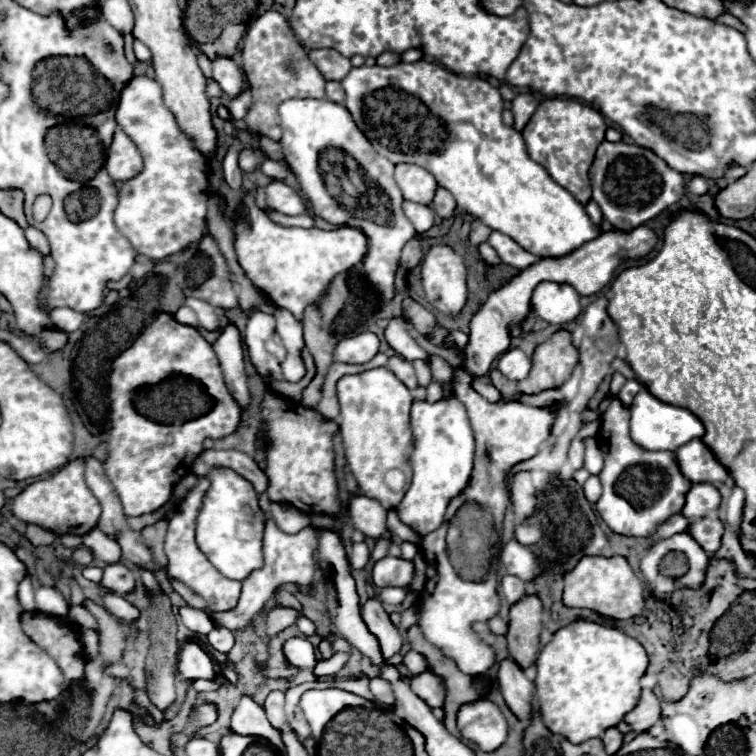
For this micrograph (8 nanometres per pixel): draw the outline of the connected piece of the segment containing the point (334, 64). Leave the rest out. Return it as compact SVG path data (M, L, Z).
M316 49L316 51L310 51L308 57L324 75L326 81L342 81L352 69L350 59L342 57L338 51L332 51L332 49Z

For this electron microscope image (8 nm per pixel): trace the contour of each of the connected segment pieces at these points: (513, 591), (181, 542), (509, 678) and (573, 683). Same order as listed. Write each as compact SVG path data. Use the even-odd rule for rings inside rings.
M504 575L500 579L500 591L508 599L508 603L512 605L524 597L524 581L514 575Z
M198 477L198 483L194 489L188 491L188 495L180 501L176 513L172 515L172 519L168 521L168 535L166 535L166 545L164 551L168 555L168 575L180 583L184 583L186 587L194 589L196 595L202 595L202 599L208 603L208 607L212 611L230 611L238 605L240 599L240 581L232 581L226 579L224 575L220 575L216 571L216 567L212 567L212 563L206 559L206 555L198 549L196 545L196 537L194 537L194 525L196 525L196 515L200 511L200 503L202 503L202 495L208 489L208 479L206 477Z
M512 657L498 663L498 683L512 713L518 719L528 719L528 703L534 699L534 683L526 679L524 669Z
M578 619L552 635L550 643L542 649L536 665L536 697L544 725L552 733L564 735L572 743L582 743L584 739L602 737L606 729L616 727L622 717L636 707L640 699L640 679L648 669L648 655L634 637L622 633L620 629Z

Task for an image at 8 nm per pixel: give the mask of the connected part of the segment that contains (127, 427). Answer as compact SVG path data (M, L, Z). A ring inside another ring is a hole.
M170 313L156 315L156 319L140 333L140 337L112 363L112 373L108 375L106 381L108 381L108 399L110 399L112 437L110 437L108 457L104 461L104 471L122 501L124 515L128 517L154 513L164 503L168 503L172 495L172 487L180 481L182 473L188 473L188 465L192 465L192 461L202 453L202 441L206 437L220 439L232 435L242 419L242 407L226 389L220 363L216 353L212 351L212 345L198 333L198 329L178 323ZM168 371L188 371L188 375L196 375L196 379L204 379L204 383L208 383L208 389L204 383L190 379L186 375L172 375L156 383L156 379L160 379L160 375L168 375ZM208 391L212 391L212 395L220 399L220 407L216 407L216 411L212 411L216 401Z

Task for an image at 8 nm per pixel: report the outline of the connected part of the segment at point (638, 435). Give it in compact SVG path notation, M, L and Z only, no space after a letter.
M642 389L636 399L630 405L630 435L634 439L636 445L644 447L644 449L668 449L668 451L676 451L682 445L686 445L692 439L704 437L706 429L702 425L702 421L688 409L684 407L676 407L676 405L668 405L660 399L656 399L648 389Z

